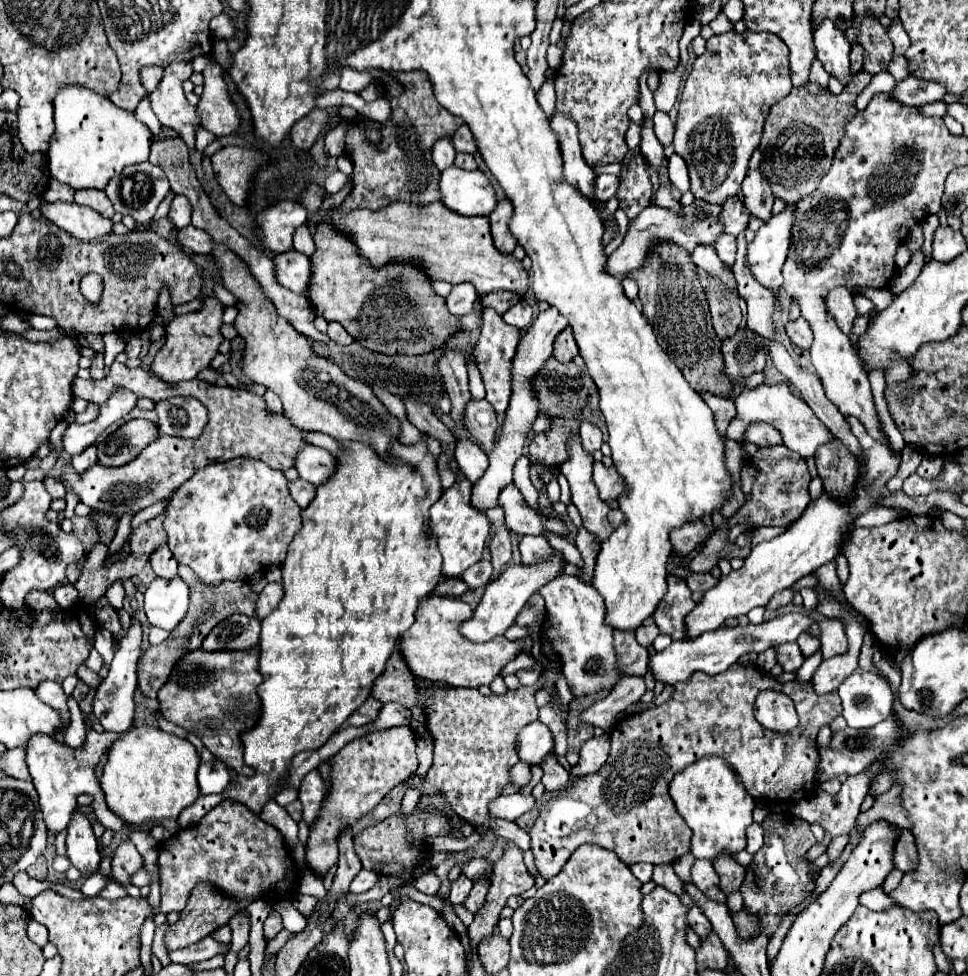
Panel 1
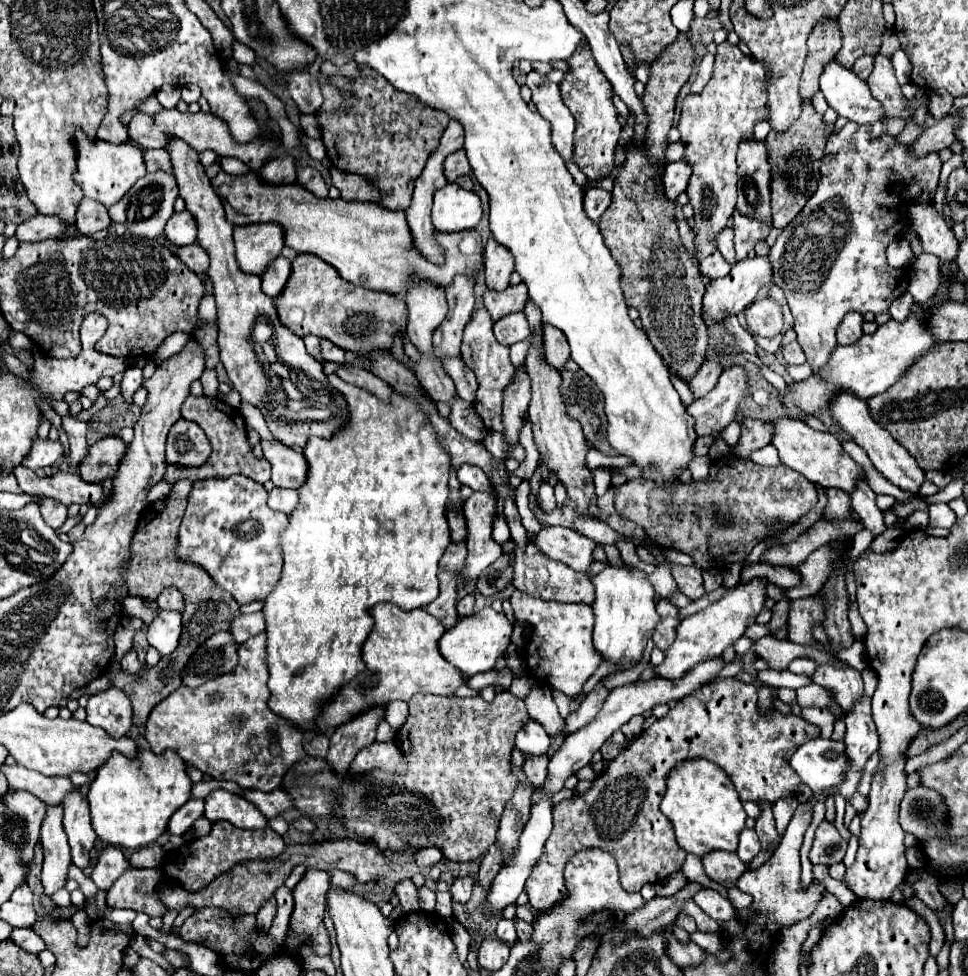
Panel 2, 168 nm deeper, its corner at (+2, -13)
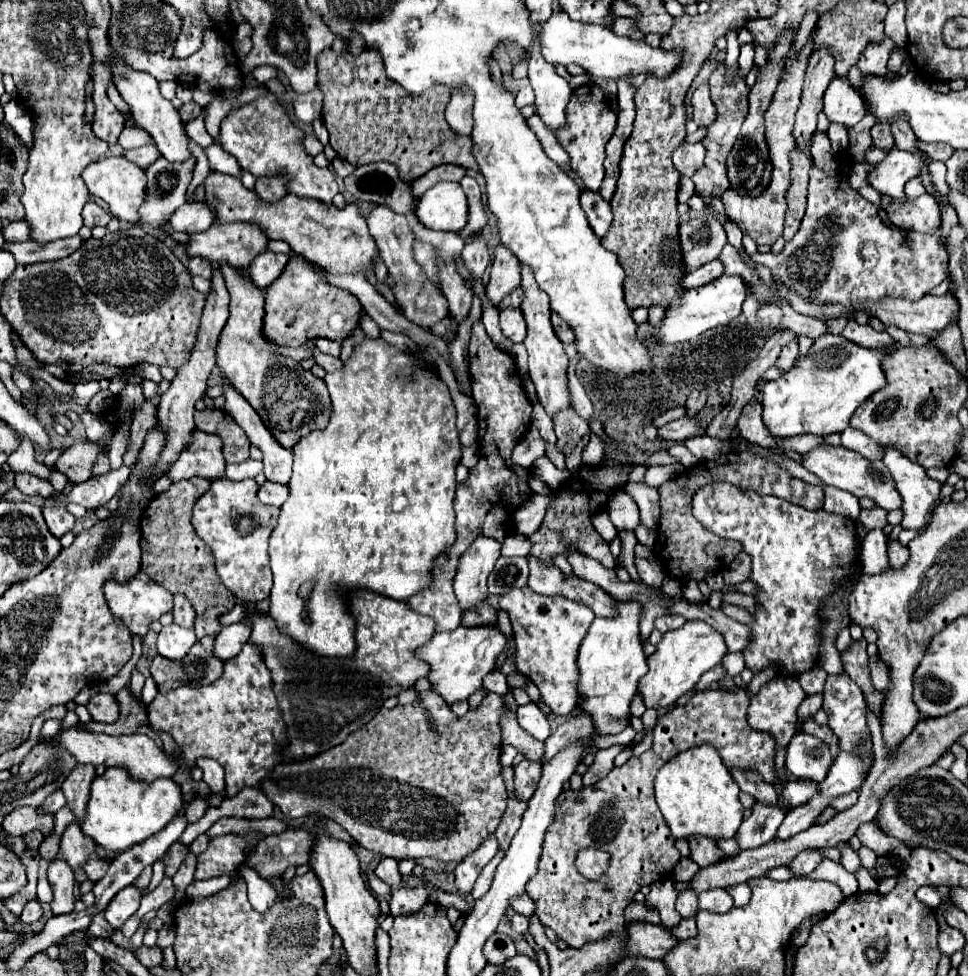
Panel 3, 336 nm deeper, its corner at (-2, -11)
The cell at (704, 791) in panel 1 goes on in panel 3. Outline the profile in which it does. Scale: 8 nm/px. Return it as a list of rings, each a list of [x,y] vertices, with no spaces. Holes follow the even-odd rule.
[[[699,744],[685,752],[679,752],[655,776],[657,804],[665,816],[675,838],[709,836],[731,838],[743,822],[743,806],[737,798],[739,786],[731,780],[727,766],[713,744]]]

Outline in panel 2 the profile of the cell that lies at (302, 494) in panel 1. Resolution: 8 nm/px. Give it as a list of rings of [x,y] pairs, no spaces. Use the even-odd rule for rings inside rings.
[[[273,488],[267,500],[269,508],[285,512],[285,514],[291,514],[291,510],[297,508],[297,502],[299,502],[297,490],[283,490],[283,488]]]

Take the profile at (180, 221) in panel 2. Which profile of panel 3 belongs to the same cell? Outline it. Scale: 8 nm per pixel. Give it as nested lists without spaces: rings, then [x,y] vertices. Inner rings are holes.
[[[183,204],[173,216],[171,216],[171,226],[179,232],[193,234],[193,232],[203,232],[215,222],[213,212],[207,204]]]

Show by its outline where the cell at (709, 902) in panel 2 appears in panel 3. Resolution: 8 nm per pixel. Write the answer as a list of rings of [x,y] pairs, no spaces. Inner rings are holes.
[[[713,888],[709,892],[701,892],[699,894],[699,908],[701,910],[709,910],[709,912],[729,912],[733,908],[733,900],[731,896],[721,890],[721,888]]]

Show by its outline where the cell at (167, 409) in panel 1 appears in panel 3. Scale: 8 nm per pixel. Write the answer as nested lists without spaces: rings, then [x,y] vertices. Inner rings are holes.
[[[195,430],[179,460],[171,466],[169,476],[173,482],[189,478],[205,478],[209,482],[225,478],[225,458],[221,452],[221,438]]]

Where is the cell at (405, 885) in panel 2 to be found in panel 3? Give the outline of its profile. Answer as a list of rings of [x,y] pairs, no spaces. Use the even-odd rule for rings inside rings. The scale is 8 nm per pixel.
[[[383,858],[383,860],[377,864],[375,874],[377,874],[379,880],[383,880],[383,882],[389,884],[389,886],[395,886],[395,884],[401,882],[401,874],[399,874],[399,870],[397,870],[397,860],[393,860],[393,858]]]

